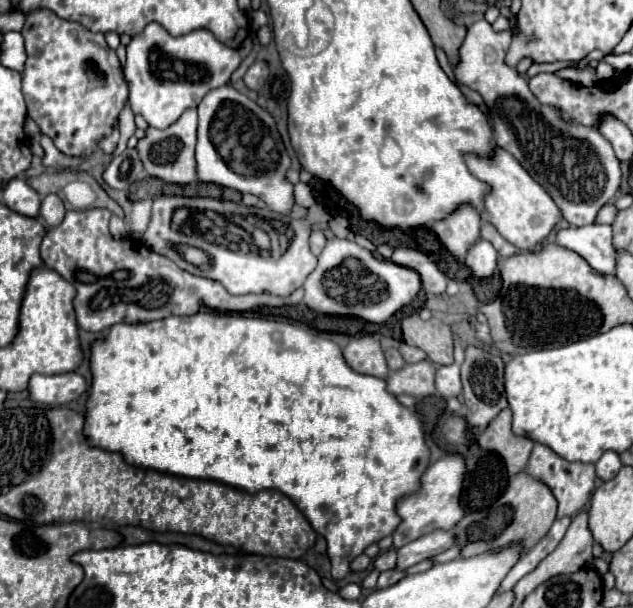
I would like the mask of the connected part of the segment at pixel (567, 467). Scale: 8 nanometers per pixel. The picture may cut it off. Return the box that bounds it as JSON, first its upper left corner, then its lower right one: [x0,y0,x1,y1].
[527,444,595,518]

